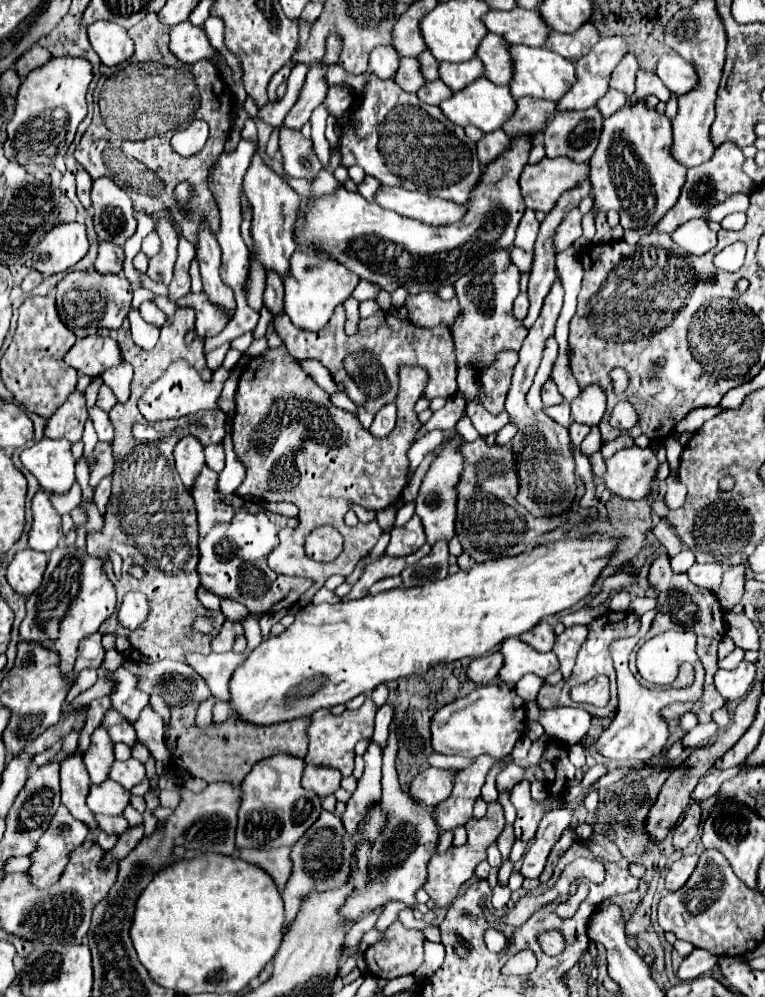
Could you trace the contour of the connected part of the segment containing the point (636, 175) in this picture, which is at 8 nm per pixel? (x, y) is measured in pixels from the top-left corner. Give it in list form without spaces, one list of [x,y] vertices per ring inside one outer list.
[[[638,99],[636,103],[628,101],[620,111],[604,119],[598,147],[590,157],[590,181],[592,189],[600,189],[596,205],[604,211],[616,209],[624,229],[650,233],[662,215],[678,201],[686,173],[688,167],[680,165],[672,155],[670,119],[658,113],[656,107],[648,107],[646,99]]]

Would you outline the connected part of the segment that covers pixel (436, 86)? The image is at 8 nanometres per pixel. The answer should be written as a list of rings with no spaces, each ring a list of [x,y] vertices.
[[[432,81],[432,83],[426,83],[420,87],[418,91],[418,97],[430,105],[438,105],[440,101],[448,99],[452,95],[452,91],[448,91],[448,87],[444,87],[444,83],[440,81]]]

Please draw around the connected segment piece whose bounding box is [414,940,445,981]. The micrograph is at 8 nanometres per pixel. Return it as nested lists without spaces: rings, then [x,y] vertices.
[[[425,941],[424,943],[424,963],[422,967],[414,973],[418,981],[422,981],[435,973],[445,959],[445,949],[441,943]]]

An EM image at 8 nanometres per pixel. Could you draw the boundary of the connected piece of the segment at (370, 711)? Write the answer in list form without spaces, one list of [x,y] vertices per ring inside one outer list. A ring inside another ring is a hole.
[[[366,699],[364,705],[356,711],[346,709],[342,715],[332,715],[328,709],[320,709],[316,713],[310,715],[310,725],[308,725],[308,755],[306,755],[306,763],[312,765],[328,765],[328,767],[336,767],[344,777],[352,775],[354,771],[354,745],[360,739],[370,739],[372,731],[374,731],[374,715],[376,715],[378,707],[372,703],[372,699]]]

